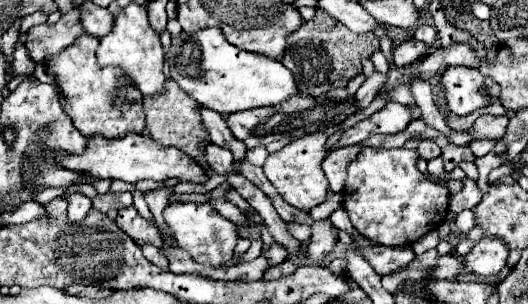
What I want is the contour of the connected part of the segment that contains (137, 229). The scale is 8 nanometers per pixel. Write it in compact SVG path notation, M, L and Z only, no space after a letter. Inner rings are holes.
M130 206L130 208L120 208L118 210L118 216L116 216L116 224L138 244L152 244L156 248L162 248L164 246L164 240L158 232L158 228L154 224L148 224L144 218L138 216L136 208Z

